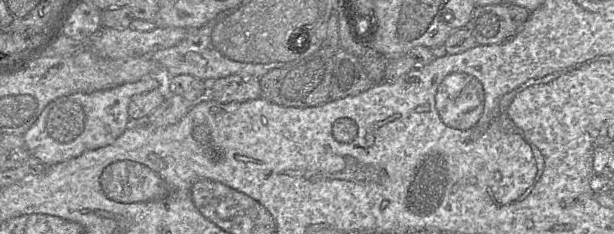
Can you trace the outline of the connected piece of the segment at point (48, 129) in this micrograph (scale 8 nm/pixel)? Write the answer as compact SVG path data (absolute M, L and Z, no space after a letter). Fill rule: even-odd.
M154 73L146 75L134 83L126 83L112 89L95 91L92 93L74 93L61 96L50 102L41 112L36 122L23 134L25 147L31 156L44 164L56 165L63 161L80 156L88 150L95 150L112 144L131 124L128 107L131 98L159 88Z

